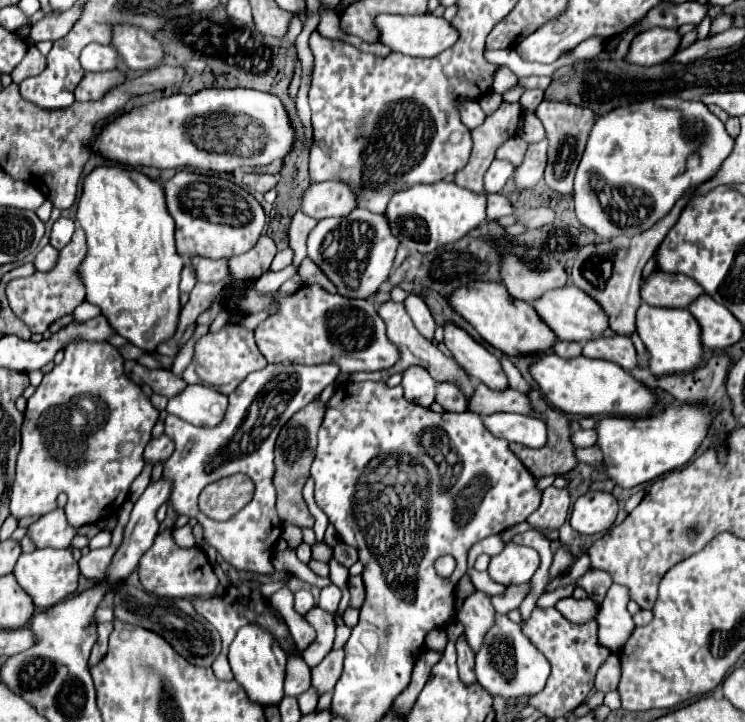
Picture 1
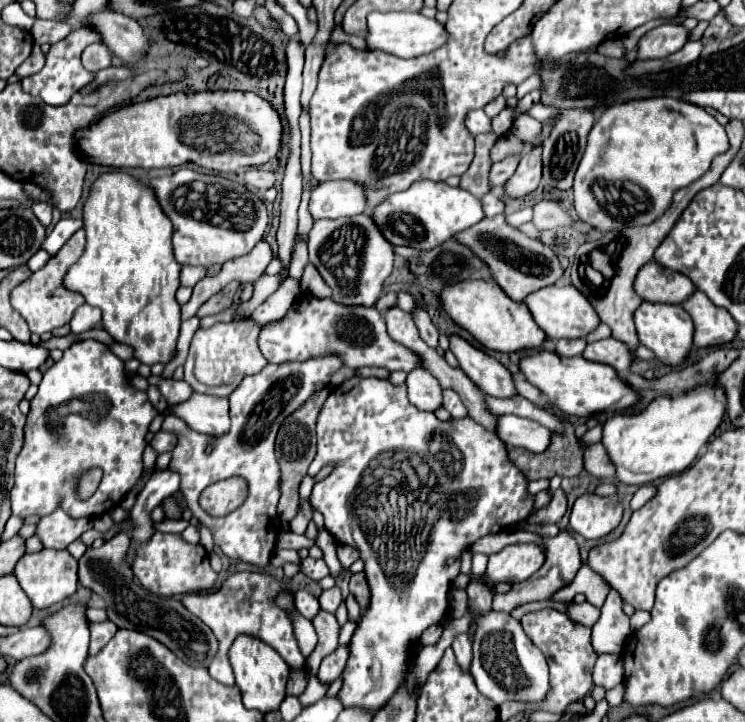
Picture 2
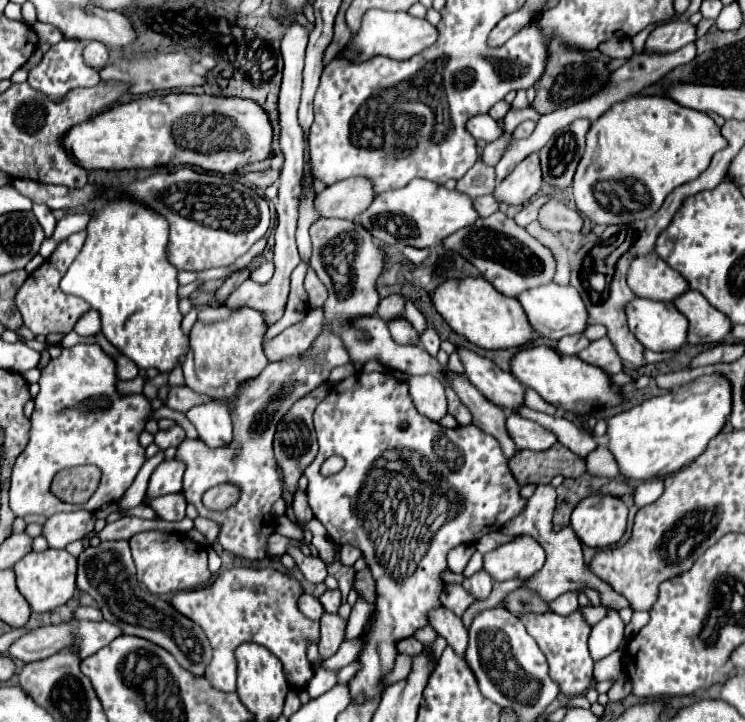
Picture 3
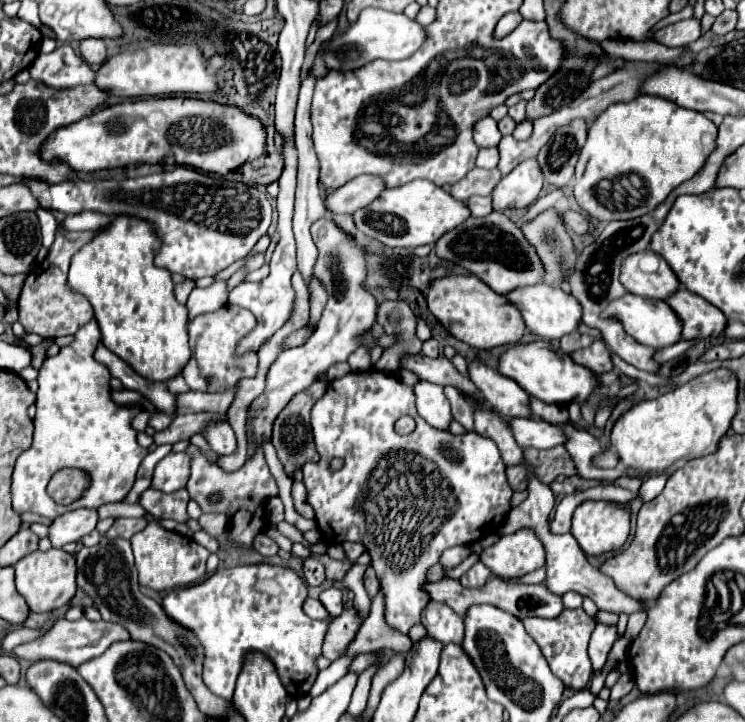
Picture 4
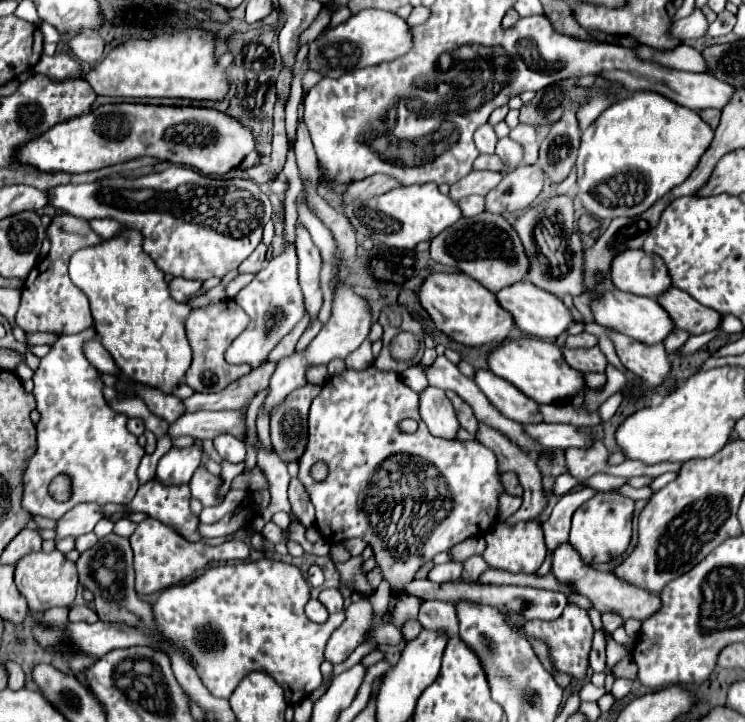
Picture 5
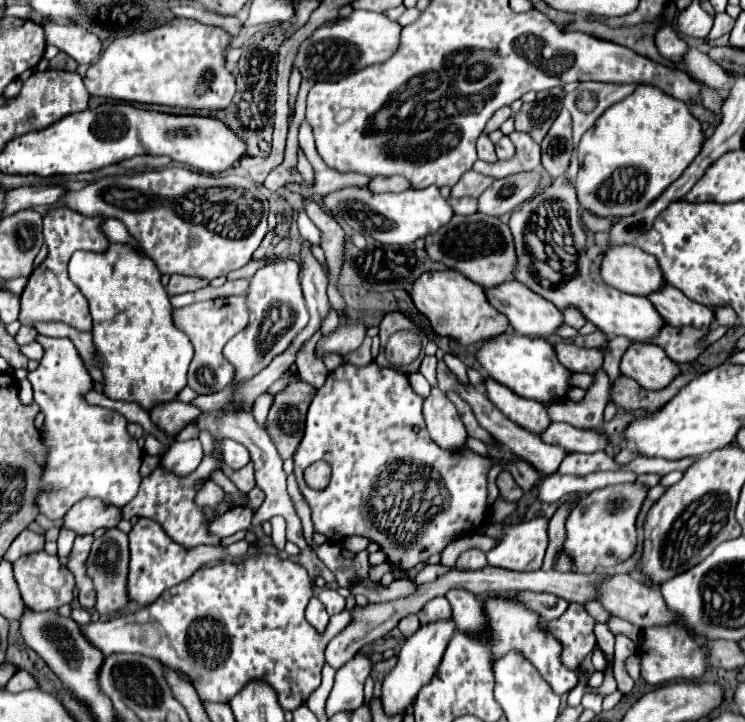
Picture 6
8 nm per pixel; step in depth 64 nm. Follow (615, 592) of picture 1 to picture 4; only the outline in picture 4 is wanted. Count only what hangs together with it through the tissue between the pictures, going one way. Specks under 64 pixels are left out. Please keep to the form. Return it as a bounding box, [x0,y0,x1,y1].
[590,624,616,670]

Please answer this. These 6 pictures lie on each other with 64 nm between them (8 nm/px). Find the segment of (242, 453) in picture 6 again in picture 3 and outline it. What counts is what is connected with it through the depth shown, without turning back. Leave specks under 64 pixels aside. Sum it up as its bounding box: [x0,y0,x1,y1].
[186,404,232,448]

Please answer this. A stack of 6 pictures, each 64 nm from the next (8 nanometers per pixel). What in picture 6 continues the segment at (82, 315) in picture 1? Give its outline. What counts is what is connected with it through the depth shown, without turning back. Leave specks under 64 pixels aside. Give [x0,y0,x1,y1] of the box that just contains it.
[28,334,142,518]

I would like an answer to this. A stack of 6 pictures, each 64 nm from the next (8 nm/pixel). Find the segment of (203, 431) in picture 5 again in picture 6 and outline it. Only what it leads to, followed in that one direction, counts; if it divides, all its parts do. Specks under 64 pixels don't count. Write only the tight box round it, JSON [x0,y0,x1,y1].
[196,410,308,550]

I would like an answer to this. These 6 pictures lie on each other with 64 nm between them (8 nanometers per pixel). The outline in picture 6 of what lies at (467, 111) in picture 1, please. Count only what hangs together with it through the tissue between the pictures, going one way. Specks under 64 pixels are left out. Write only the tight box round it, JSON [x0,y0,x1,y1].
[478,134,498,164]

